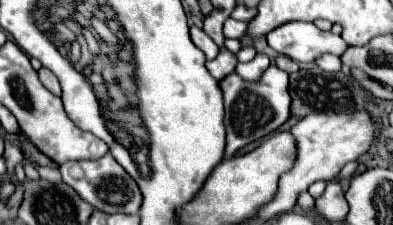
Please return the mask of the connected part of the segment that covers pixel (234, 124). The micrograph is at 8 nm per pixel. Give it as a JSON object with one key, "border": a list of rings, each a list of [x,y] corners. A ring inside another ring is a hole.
{"border":[[[274,63],[264,71],[260,81],[248,83],[240,79],[240,75],[232,73],[220,81],[220,89],[224,93],[224,125],[226,125],[226,151],[224,159],[232,159],[238,149],[246,147],[252,141],[258,141],[280,125],[284,125],[290,117],[290,93],[288,93],[288,73],[278,69]]]}

